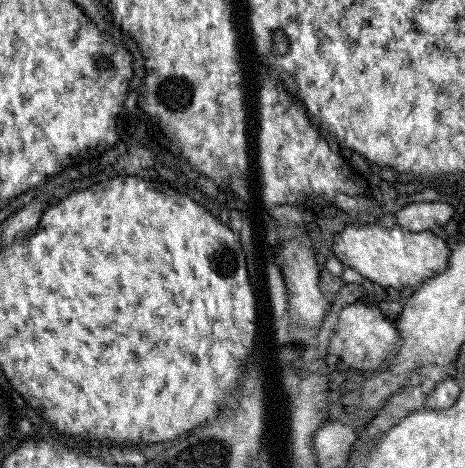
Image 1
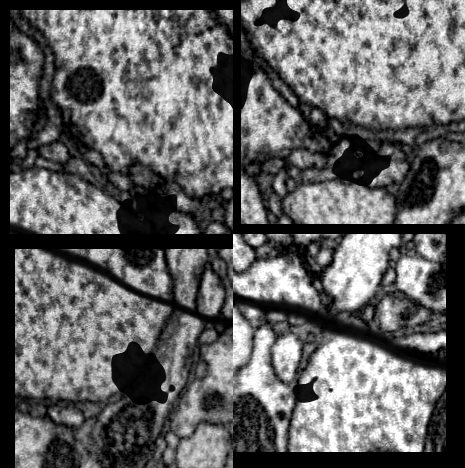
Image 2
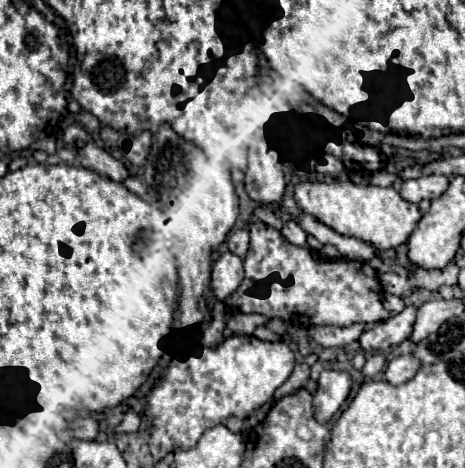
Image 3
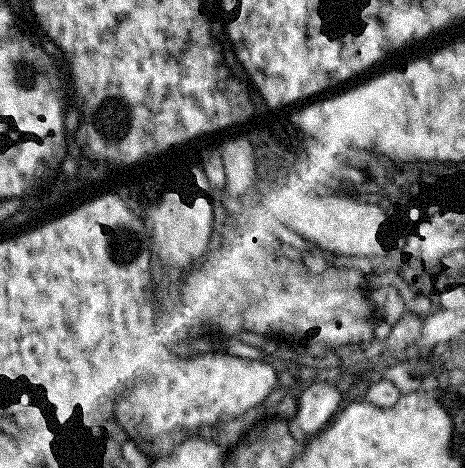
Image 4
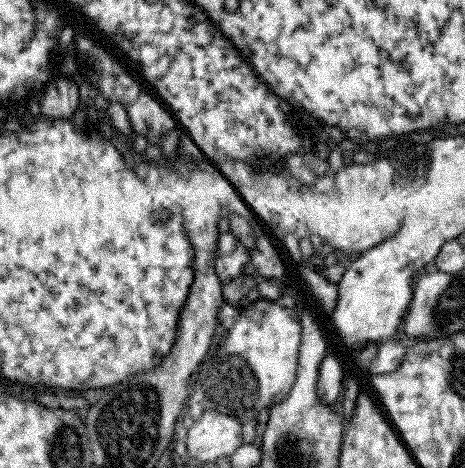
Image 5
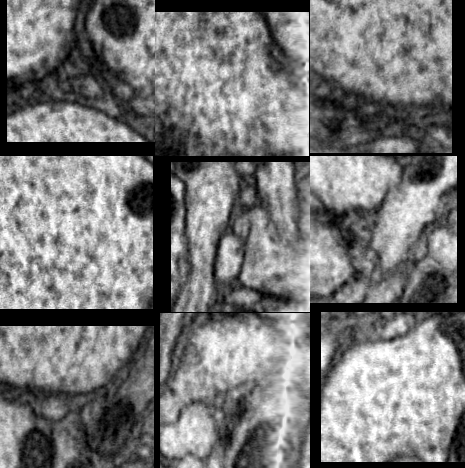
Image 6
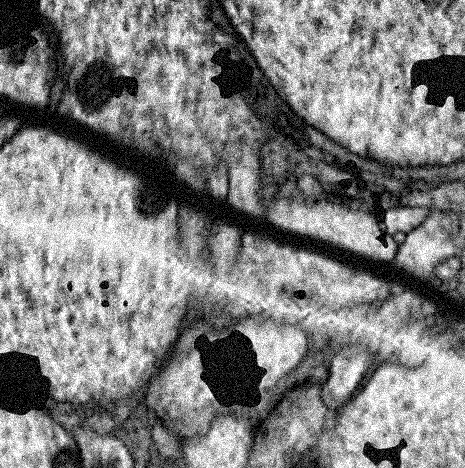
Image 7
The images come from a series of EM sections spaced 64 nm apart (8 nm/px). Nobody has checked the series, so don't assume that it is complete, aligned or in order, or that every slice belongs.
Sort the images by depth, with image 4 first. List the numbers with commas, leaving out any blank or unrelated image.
4, 7, 3, 6, 2, 1, 5

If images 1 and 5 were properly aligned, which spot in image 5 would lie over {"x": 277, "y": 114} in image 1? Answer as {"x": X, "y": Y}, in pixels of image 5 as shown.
{"x": 225, "y": 70}

